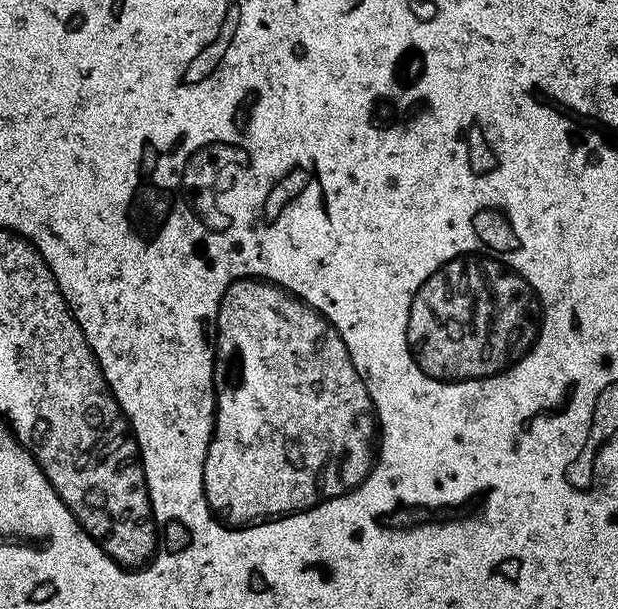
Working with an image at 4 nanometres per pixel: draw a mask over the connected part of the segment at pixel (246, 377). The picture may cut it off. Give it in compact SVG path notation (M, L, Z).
M234 275L222 287L222 295L218 295L214 307L214 323L210 326L210 431L206 431L206 447L202 447L202 471L200 473L200 489L202 503L206 503L206 515L210 515L210 523L214 527L222 527L222 531L259 531L262 527L274 527L274 523L286 523L286 519L298 519L298 515L310 515L310 511L318 511L330 503L338 503L338 499L350 499L354 491L362 491L374 471L378 471L378 463L382 463L382 447L386 447L386 423L382 423L382 410L378 408L378 399L374 399L374 391L370 391L370 382L358 363L354 363L354 354L350 351L350 343L346 343L346 335L342 335L338 323L322 311L322 307L314 307L306 295L298 295L294 287L286 287L286 283L278 283L278 279L270 279L270 275Z

